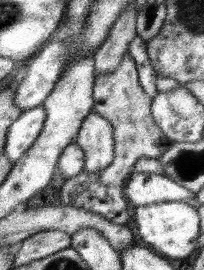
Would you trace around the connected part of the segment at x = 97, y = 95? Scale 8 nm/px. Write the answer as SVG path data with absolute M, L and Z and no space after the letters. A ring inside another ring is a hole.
M130 53L122 55L122 60L114 72L102 73L93 86L93 111L104 117L114 128L114 159L112 163L96 173L80 172L66 179L60 190L59 202L63 206L74 206L100 214L104 219L118 225L125 225L130 217L131 207L125 198L126 181L131 176L132 166L141 157L159 158L171 141L152 118L152 99L140 86L136 63Z

